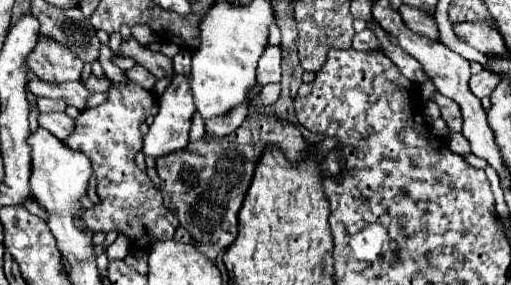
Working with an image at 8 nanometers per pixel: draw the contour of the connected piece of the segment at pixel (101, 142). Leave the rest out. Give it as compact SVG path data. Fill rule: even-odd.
M129 82L127 86L113 84L109 90L109 100L101 106L87 108L75 120L75 134L67 138L67 146L81 150L89 156L93 164L93 176L97 178L97 194L101 206L85 210L79 224L87 226L93 232L117 228L119 234L135 238L139 246L149 246L153 240L171 240L179 220L163 206L161 192L151 184L149 176L135 166L135 156L141 152L141 130L139 126L153 116L157 110L155 96L141 88L139 84Z

